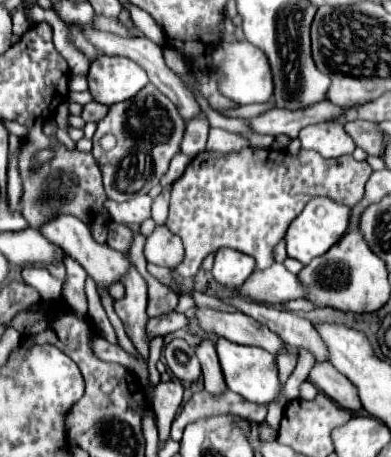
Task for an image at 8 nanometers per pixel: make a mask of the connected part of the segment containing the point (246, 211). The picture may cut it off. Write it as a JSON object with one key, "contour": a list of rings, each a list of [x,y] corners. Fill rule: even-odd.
{"contour":[[[252,146],[238,152],[204,152],[196,156],[182,178],[172,184],[170,192],[166,226],[184,240],[186,248],[184,262],[176,272],[184,278],[194,276],[202,260],[222,246],[254,256],[255,270],[272,266],[274,246],[312,198],[326,196],[338,204],[354,206],[364,196],[370,174],[372,168],[352,156],[326,160],[318,152],[304,148],[296,156],[288,150]]]}

